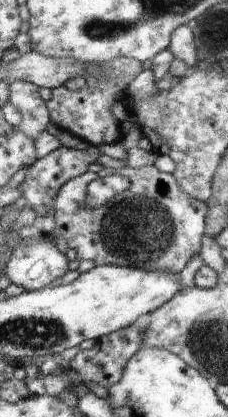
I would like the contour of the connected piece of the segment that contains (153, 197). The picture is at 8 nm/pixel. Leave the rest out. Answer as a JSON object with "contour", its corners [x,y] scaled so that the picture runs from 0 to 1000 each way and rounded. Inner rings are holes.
{"contour":[[[632,396],[627,400],[575,403],[570,398],[535,398],[531,403],[487,408],[474,403],[452,403],[434,415],[390,415],[377,412],[355,422],[316,427],[294,434],[285,444],[263,451],[259,465],[241,472],[241,482],[232,484],[241,492],[241,523],[246,523],[246,544],[237,544],[232,568],[250,564],[250,559],[285,573],[294,588],[303,588],[303,597],[325,597],[338,604],[338,621],[355,624],[390,624],[417,631],[417,638],[443,635],[522,635],[522,638],[579,638],[601,640],[605,645],[645,645],[645,650],[671,650],[671,645],[689,645],[689,650],[750,650],[750,655],[789,655],[803,647],[803,640],[820,635],[820,626],[838,621],[838,616],[855,616],[864,607],[877,607],[886,597],[886,568],[895,566],[895,547],[899,547],[899,520],[912,506],[912,494],[890,484],[873,482],[873,477],[846,477],[838,468],[820,468],[785,444],[776,444],[776,434],[768,434],[768,424],[754,417],[724,417],[697,410],[689,400],[675,396]],[[469,420],[513,420],[548,424],[566,429],[566,453],[557,458],[539,458],[539,463],[522,463],[522,468],[504,468],[504,475],[487,477],[487,482],[443,496],[425,496],[425,501],[399,501],[399,496],[382,496],[377,492],[377,448],[412,436],[421,427],[452,427]]]}

